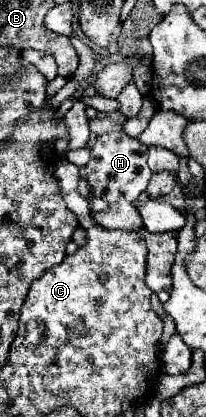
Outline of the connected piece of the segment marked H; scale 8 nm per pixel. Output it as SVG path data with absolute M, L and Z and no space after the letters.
M110 131L100 135L96 139L96 145L92 147L92 155L86 165L92 197L100 197L106 203L118 203L118 201L134 203L140 197L140 193L146 191L148 181L152 177L152 171L146 161L148 161L148 147L142 145L138 139L126 135L124 131Z

